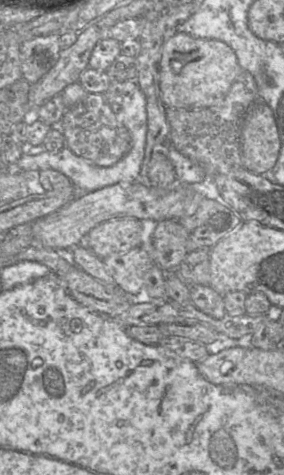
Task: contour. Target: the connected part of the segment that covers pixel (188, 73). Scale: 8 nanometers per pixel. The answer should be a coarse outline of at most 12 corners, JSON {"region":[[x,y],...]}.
{"region":[[177,32],[162,48],[166,108],[220,103],[241,73],[225,42]]}

